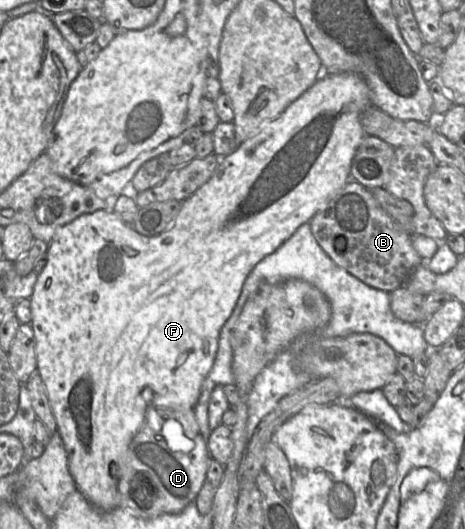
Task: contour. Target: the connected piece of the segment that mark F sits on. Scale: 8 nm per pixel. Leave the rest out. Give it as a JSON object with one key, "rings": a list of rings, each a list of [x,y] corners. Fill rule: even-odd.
{"rings":[[[322,73],[319,79],[317,79],[317,81],[308,90],[306,90],[298,99],[292,102],[283,111],[283,113],[281,113],[279,116],[272,119],[271,121],[267,122],[259,131],[257,131],[247,140],[245,140],[231,154],[221,158],[218,167],[211,176],[211,178],[189,198],[182,201],[182,207],[177,217],[175,218],[171,226],[161,234],[153,237],[143,236],[138,232],[136,232],[131,224],[126,224],[124,221],[122,221],[114,212],[108,212],[103,209],[97,210],[92,213],[86,213],[80,215],[70,223],[65,224],[56,230],[55,235],[48,246],[47,264],[42,270],[42,272],[38,275],[32,296],[30,297],[32,320],[31,323],[29,324],[32,326],[35,335],[36,353],[37,353],[37,371],[39,372],[44,382],[47,396],[49,398],[49,403],[57,422],[58,432],[60,433],[64,442],[64,446],[68,455],[70,473],[74,478],[77,490],[79,490],[96,507],[105,511],[110,511],[116,509],[119,506],[118,480],[111,475],[110,472],[111,466],[112,464],[116,464],[118,465],[119,468],[123,467],[128,447],[133,437],[136,435],[136,433],[139,431],[143,423],[146,421],[147,409],[150,406],[152,406],[156,411],[157,409],[189,409],[189,408],[194,408],[194,406],[196,405],[200,396],[203,381],[207,377],[214,363],[214,359],[218,349],[218,339],[220,331],[224,326],[225,322],[227,321],[227,319],[229,318],[237,302],[237,299],[241,293],[242,286],[247,276],[251,272],[251,270],[261,260],[263,260],[265,257],[275,252],[284,242],[286,242],[295,233],[295,231],[302,224],[309,223],[310,220],[314,217],[314,215],[318,213],[327,204],[327,202],[331,200],[339,191],[341,191],[344,188],[344,186],[348,183],[348,181],[351,179],[350,169],[351,169],[352,159],[354,157],[356,149],[366,136],[366,133],[364,132],[361,124],[361,117],[363,113],[370,106],[373,106],[371,103],[370,92],[366,82],[360,75],[355,73],[338,73],[338,74]],[[145,387],[150,387],[153,391],[153,397],[151,402],[147,402],[143,397],[143,390],[145,389]]]}

